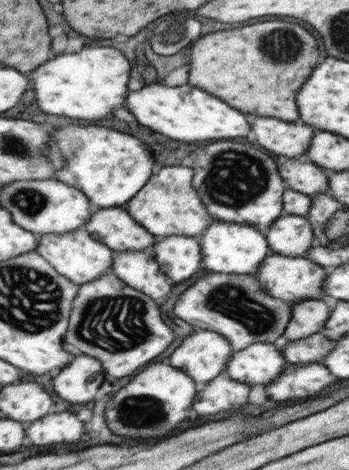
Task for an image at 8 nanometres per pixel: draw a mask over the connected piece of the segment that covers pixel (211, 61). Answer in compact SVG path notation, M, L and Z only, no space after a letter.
M265 21L231 31L205 35L191 47L188 84L231 103L243 114L299 121L295 95L319 63L317 39L287 21Z

